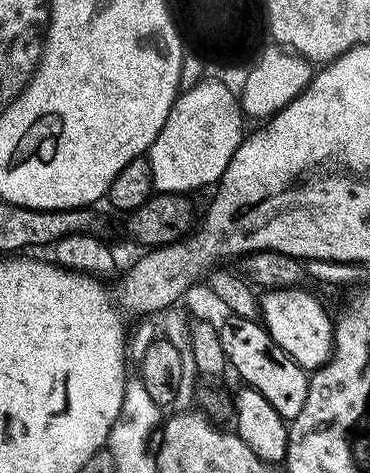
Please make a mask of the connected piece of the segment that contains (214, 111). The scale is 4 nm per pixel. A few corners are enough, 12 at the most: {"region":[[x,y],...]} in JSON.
{"region":[[207,76],[149,146],[158,193],[220,181],[245,137],[239,98]]}

